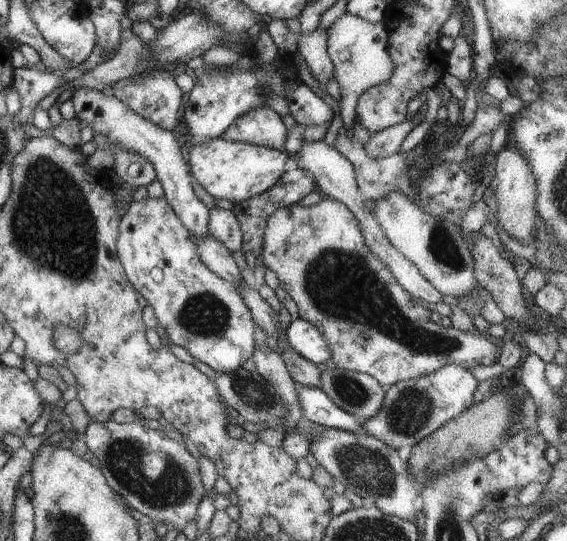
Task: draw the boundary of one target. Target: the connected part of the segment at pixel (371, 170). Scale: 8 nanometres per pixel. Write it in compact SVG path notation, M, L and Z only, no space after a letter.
M341 128L337 132L337 138L335 138L334 147L342 156L345 156L351 164L353 164L353 169L355 170L355 179L361 192L362 198L367 202L367 204L372 205L375 200L379 198L385 198L389 192L393 190L399 190L403 192L409 200L413 203L415 198L420 196L415 196L411 192L411 172L407 169L407 155L404 154L391 154L387 158L372 158L364 150L364 146L361 146L359 140L355 140L353 136L352 128Z

